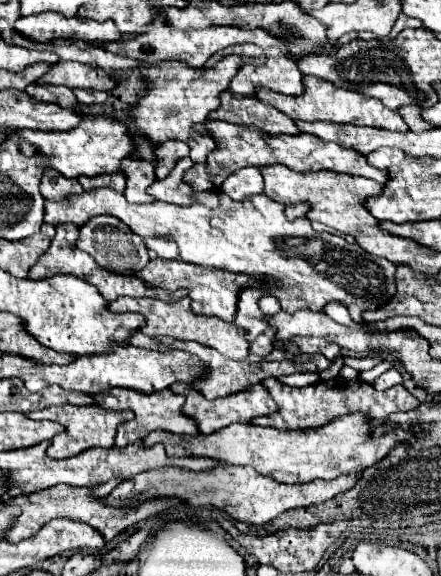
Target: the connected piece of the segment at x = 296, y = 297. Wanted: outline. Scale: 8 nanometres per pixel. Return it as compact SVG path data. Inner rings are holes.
M98 189L58 203L46 201L44 221L50 225L74 223L80 227L92 217L112 215L140 237L172 237L178 241L182 261L264 277L266 283L280 281L284 311L322 311L328 301L340 301L350 307L354 321L362 321L364 309L376 309L394 295L394 263L374 257L362 251L358 243L348 243L338 235L312 231L308 219L288 221L284 209L282 203L272 203L266 195L254 195L246 203L234 203L222 191L206 191L204 201L198 199L198 203L182 207L162 201L136 205L126 201L122 193Z

